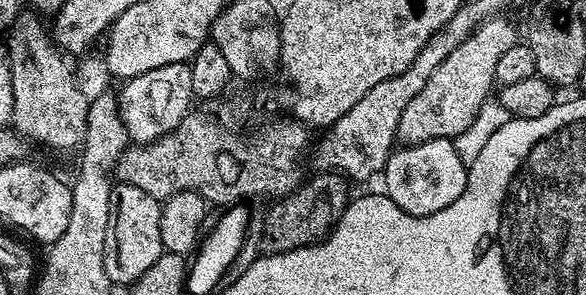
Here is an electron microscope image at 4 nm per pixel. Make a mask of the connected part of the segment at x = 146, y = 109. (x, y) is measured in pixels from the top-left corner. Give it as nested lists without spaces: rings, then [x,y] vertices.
[[[166,63],[166,67],[154,67],[137,77],[129,77],[123,82],[124,90],[118,93],[120,118],[126,127],[129,138],[135,144],[148,145],[162,135],[174,131],[182,119],[189,116],[188,109],[194,102],[192,84],[190,83],[191,64]]]

